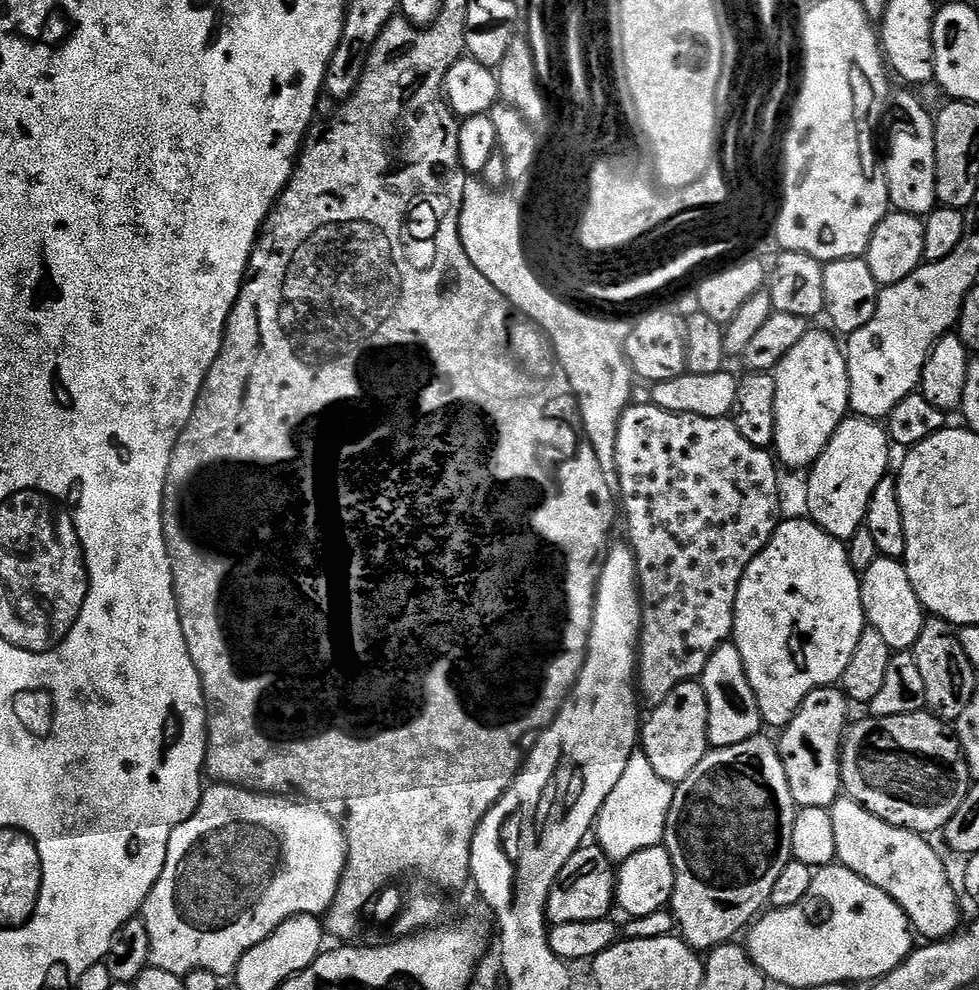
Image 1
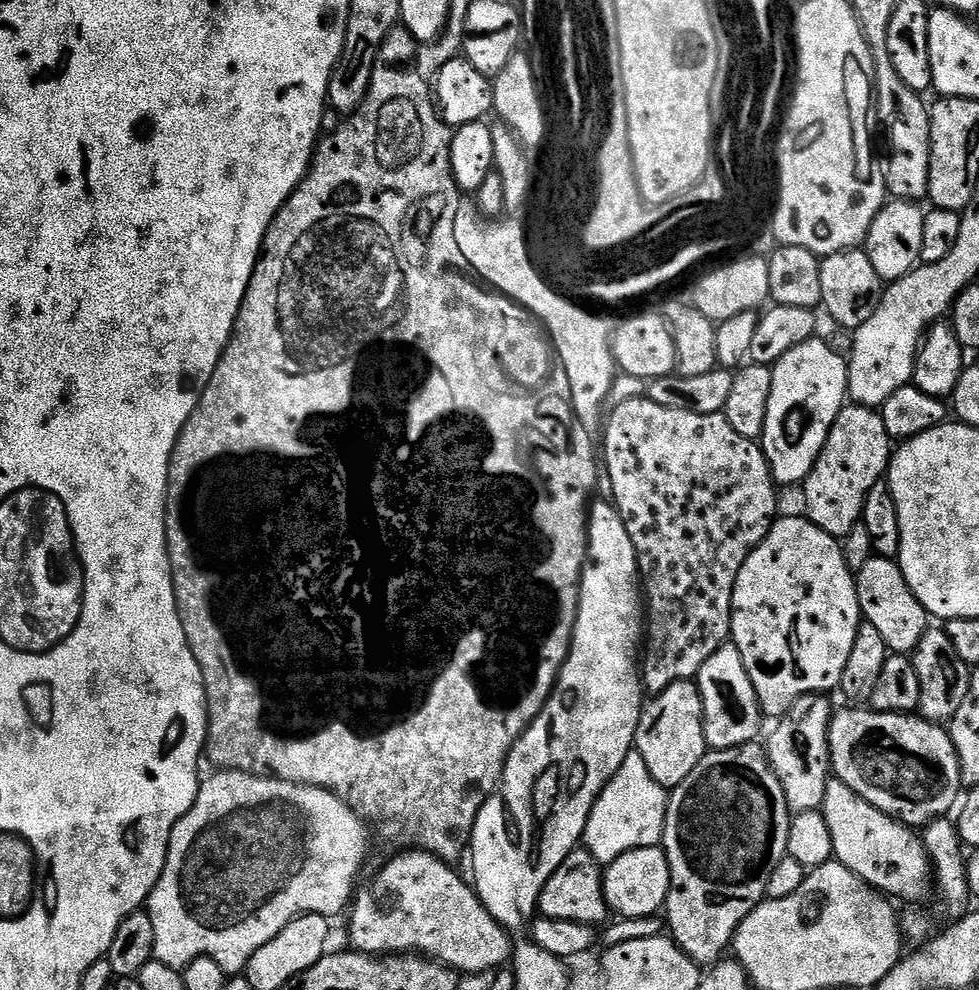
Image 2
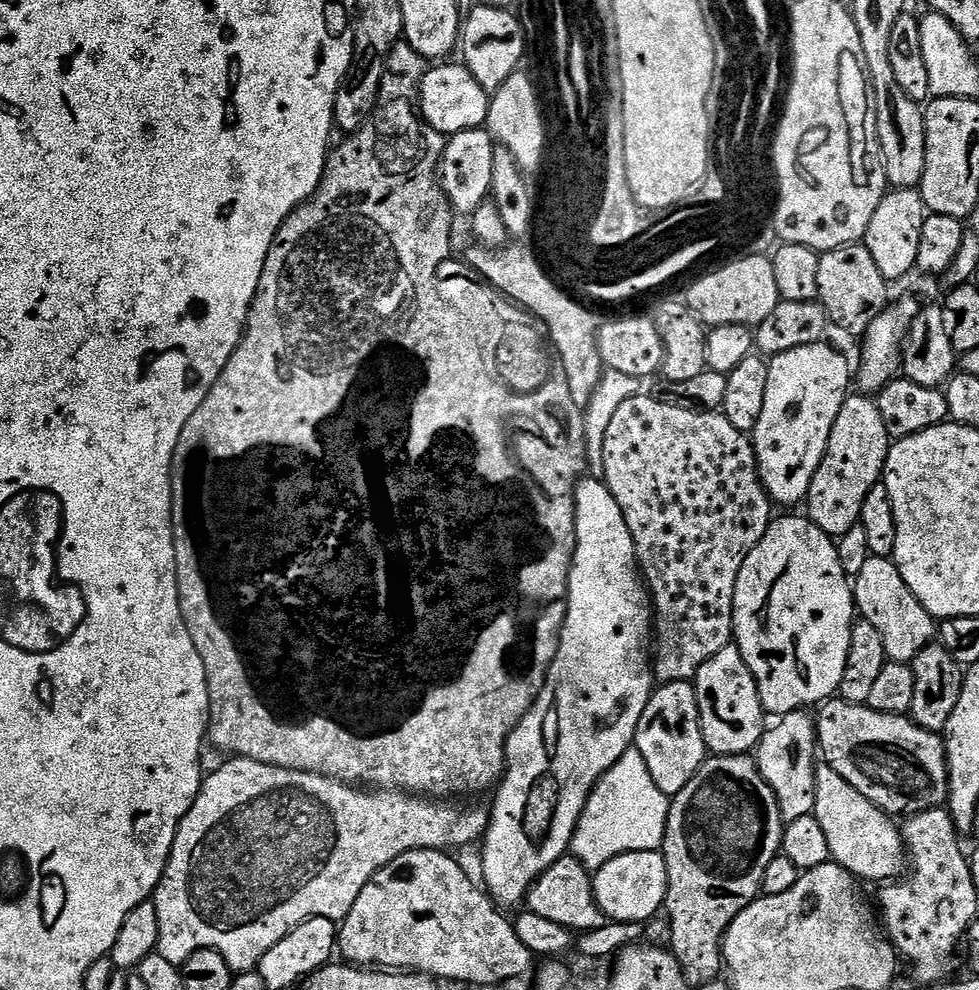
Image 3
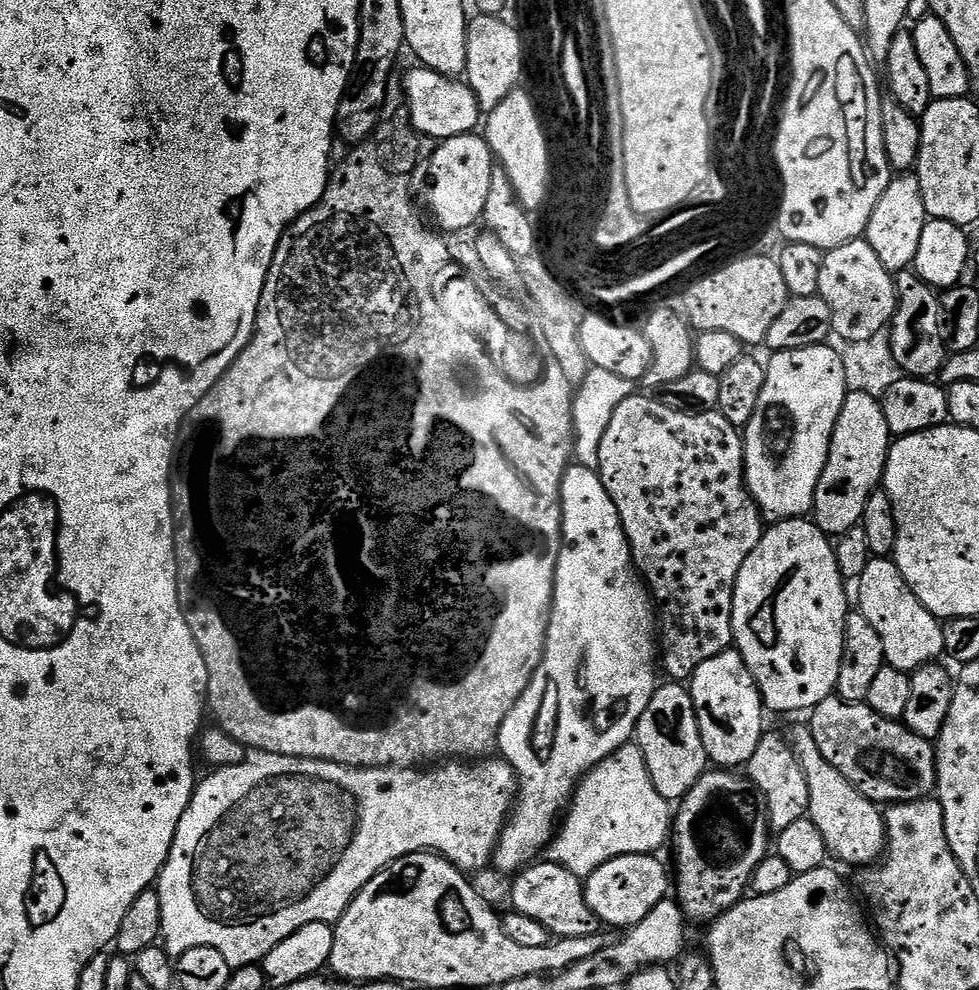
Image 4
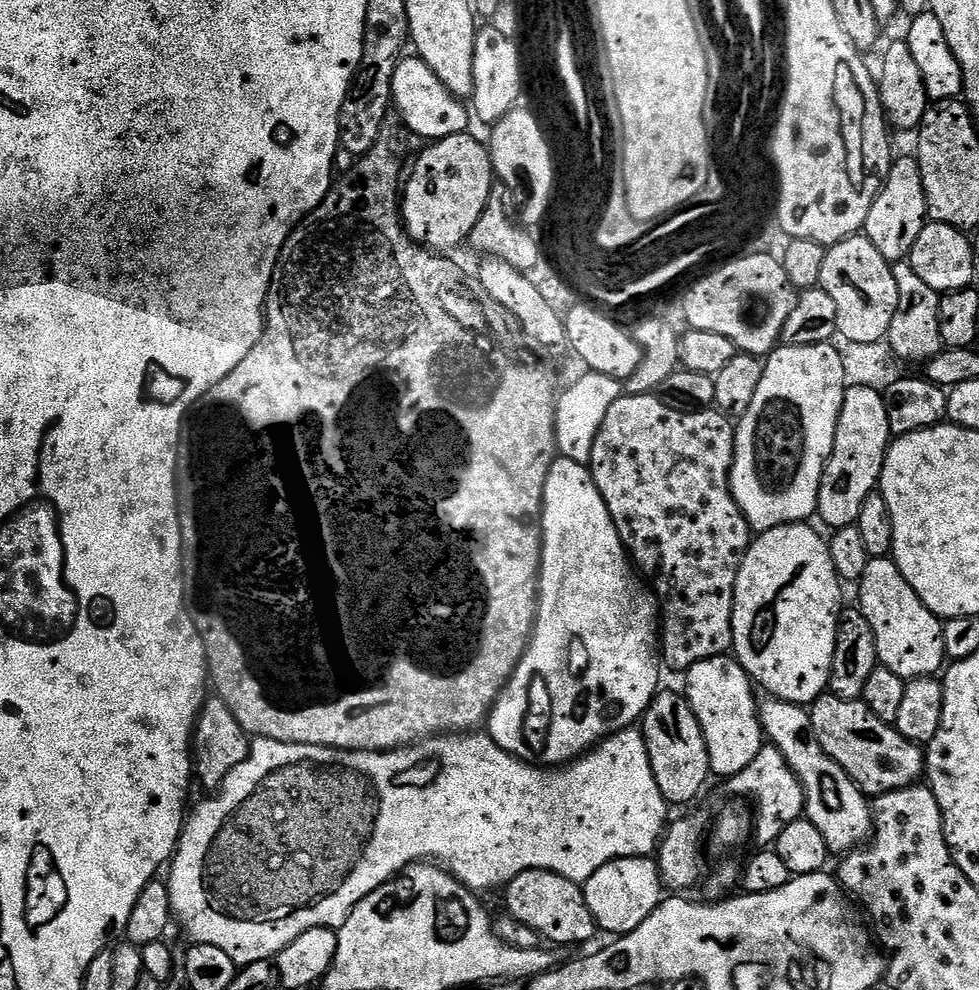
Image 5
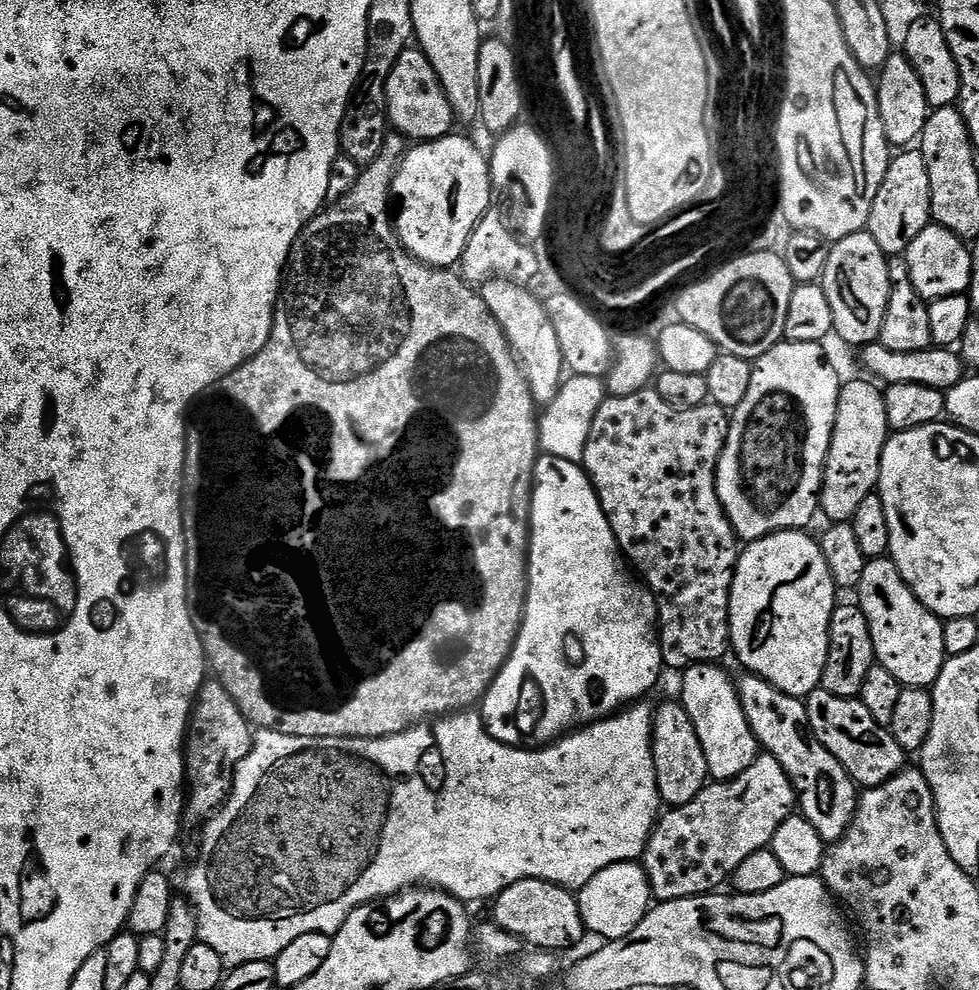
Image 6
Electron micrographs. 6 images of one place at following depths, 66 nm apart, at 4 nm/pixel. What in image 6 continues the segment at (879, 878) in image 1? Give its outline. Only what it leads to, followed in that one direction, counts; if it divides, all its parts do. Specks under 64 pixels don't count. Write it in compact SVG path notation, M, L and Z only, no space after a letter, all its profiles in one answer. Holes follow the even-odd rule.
M744 674L744 677L736 680L736 693L740 695L742 710L746 710L746 718L750 722L750 730L756 735L757 745L767 755L782 762L782 770L786 770L796 788L799 811L810 822L810 826L818 830L824 841L842 839L856 813L858 786L850 774L846 774L838 758L834 758L834 754L830 754L830 750L818 742L810 726L807 703L786 695L761 676L751 674Z

